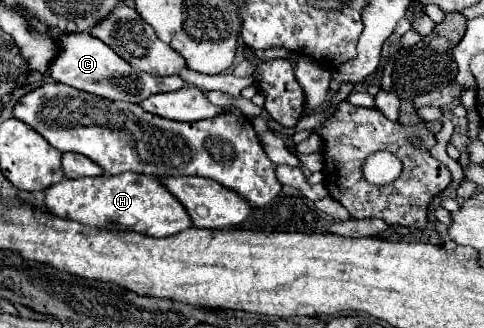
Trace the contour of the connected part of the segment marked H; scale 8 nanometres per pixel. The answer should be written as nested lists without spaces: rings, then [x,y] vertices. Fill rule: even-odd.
[[[138,172],[76,180],[64,178],[46,190],[46,208],[60,218],[76,220],[86,226],[106,228],[110,222],[116,222],[124,230],[134,230],[148,236],[172,236],[192,226],[186,208],[168,192],[160,178]]]

